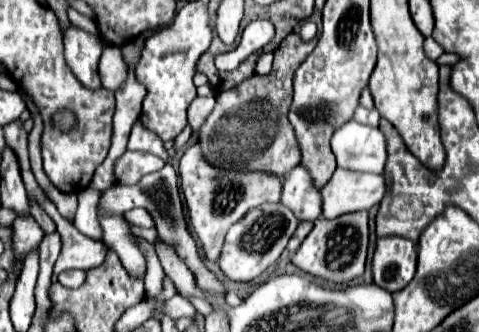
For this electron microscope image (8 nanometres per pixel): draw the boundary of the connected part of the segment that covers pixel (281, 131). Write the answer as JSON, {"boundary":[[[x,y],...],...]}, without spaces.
{"boundary":[[[300,22],[275,50],[269,74],[251,76],[249,80],[237,84],[237,88],[225,90],[217,96],[217,106],[199,132],[203,154],[211,164],[235,170],[265,170],[285,176],[301,162],[301,150],[297,148],[297,138],[287,112],[293,96],[293,72],[301,60],[311,54],[318,40],[314,38],[311,44],[299,42],[302,24]]]}

